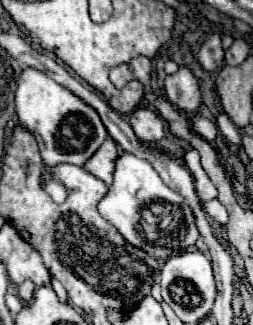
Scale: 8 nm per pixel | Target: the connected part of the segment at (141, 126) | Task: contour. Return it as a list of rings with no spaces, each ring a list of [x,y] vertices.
[[[137,108],[131,114],[129,124],[141,142],[157,142],[165,134],[165,122],[157,112],[149,108]]]

